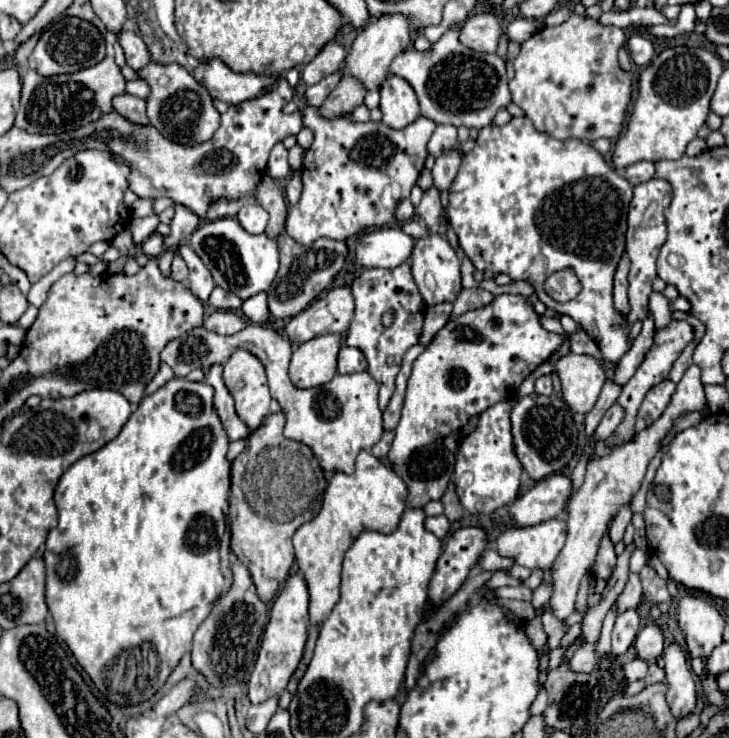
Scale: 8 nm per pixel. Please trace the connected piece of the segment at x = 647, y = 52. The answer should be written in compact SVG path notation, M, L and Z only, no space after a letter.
M631 34L631 36L627 38L627 50L629 50L631 60L633 60L637 66L647 66L647 64L651 62L653 54L655 54L653 44L651 44L647 38L639 36L639 34Z

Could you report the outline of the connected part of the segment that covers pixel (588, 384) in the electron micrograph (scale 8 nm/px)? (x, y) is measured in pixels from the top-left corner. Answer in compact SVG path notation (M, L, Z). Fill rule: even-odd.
M567 354L567 356L561 356L557 360L547 360L543 362L541 366L538 366L521 384L518 390L518 396L527 396L534 392L534 385L537 378L542 375L549 375L551 372L555 372L561 380L561 386L563 386L563 400L569 404L569 408L573 412L581 412L581 414L587 414L597 398L599 398L599 392L605 384L605 372L601 368L601 364L593 358L593 356L587 356L587 354Z

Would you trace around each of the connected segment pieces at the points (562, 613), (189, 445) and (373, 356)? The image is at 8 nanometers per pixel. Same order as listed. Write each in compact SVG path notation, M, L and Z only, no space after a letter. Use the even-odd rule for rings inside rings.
M691 364L687 368L685 376L681 378L681 382L677 384L677 390L671 398L669 408L665 410L665 414L655 424L651 424L649 428L639 432L635 440L617 446L609 456L591 460L591 464L587 466L587 476L585 476L583 486L569 500L567 542L565 542L563 550L559 552L557 560L551 566L553 586L551 586L551 598L547 602L547 608L551 610L551 614L557 620L563 622L575 610L575 596L577 596L577 590L579 590L579 582L581 582L583 574L587 574L589 566L595 560L601 536L605 534L607 526L611 524L611 520L617 514L617 510L621 508L621 504L629 502L635 496L635 492L639 490L641 480L643 480L645 470L647 470L647 464L657 454L657 448L659 448L659 442L663 440L663 436L671 430L673 422L681 414L701 412L705 406L707 406L707 400L705 400L705 394L703 394L701 372L699 372L697 364Z
M173 378L155 394L143 398L137 410L129 416L121 432L107 442L97 452L91 452L77 460L59 480L55 488L55 506L59 510L59 524L47 536L47 548L43 554L45 560L45 600L47 608L53 616L57 634L69 646L71 654L79 662L79 666L89 674L95 688L107 696L109 702L117 706L137 706L149 700L169 678L173 668L179 664L183 654L191 650L191 638L199 624L209 616L215 600L219 600L230 589L233 578L230 568L230 530L225 532L225 506L229 498L231 484L231 464L225 454L229 448L227 436L223 436L223 426L219 424L219 416L215 416L213 408L213 388L205 382L189 382L185 378Z
M401 264L399 268L393 270L369 268L359 278L355 278L351 290L355 298L355 318L351 322L351 332L345 342L347 346L355 346L365 354L369 364L367 372L379 384L379 408L385 410L395 392L395 376L399 374L403 354L419 340L423 328L425 304L423 298L419 296L409 264ZM387 308L395 310L395 322L389 328L381 324L381 314Z

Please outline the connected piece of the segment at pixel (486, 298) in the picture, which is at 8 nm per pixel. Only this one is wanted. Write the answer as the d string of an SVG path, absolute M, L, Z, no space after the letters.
M483 288L461 290L459 298L455 300L455 308L453 308L451 318L461 316L463 312L467 312L467 310L471 310L471 308L483 308L483 306L487 306L491 300L493 300L493 294L487 292L487 290L483 290Z

